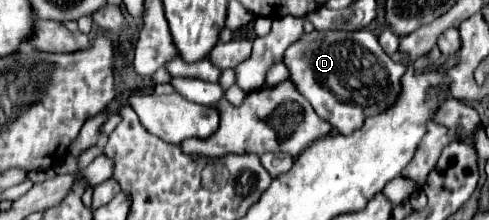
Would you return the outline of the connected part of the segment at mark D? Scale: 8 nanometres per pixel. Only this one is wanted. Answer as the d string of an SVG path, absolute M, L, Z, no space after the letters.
M314 29L312 33L302 33L302 37L284 51L284 65L290 71L290 81L294 83L296 91L302 93L310 101L310 105L314 107L320 119L328 121L342 135L352 133L358 125L362 125L366 117L388 109L398 97L400 77L406 71L402 69L402 65L394 63L380 49L378 39L368 29L360 29L360 31L318 31Z

